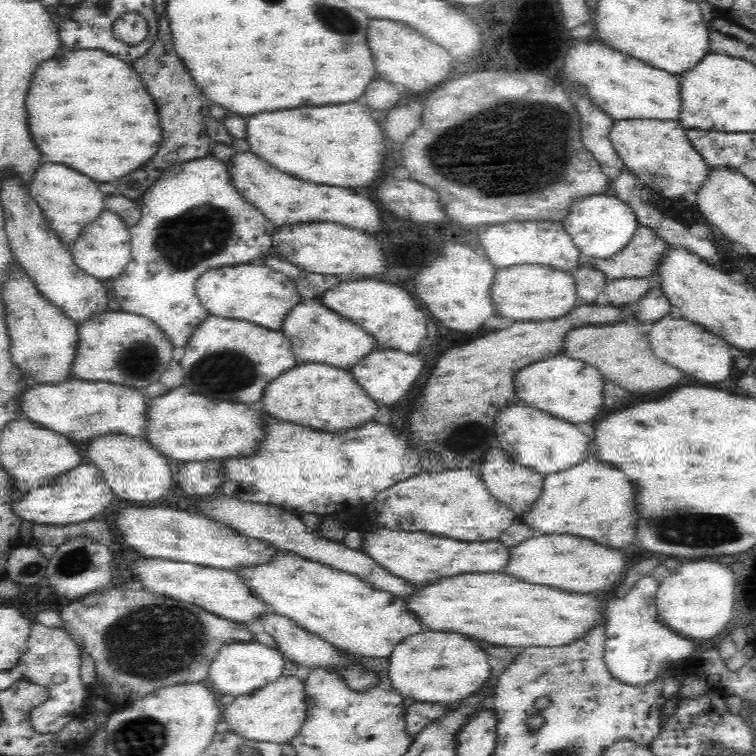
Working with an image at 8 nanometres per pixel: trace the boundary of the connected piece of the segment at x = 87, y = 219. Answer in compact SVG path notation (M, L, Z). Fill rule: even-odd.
M42 164L34 172L28 185L29 193L40 205L48 220L48 225L63 244L72 244L84 226L96 220L103 211L104 194L100 192L98 184L92 178L88 178L64 164Z

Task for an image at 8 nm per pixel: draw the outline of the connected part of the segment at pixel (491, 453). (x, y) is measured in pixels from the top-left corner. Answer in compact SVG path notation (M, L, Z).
M500 446L486 450L480 464L480 478L488 492L504 500L516 516L530 507L542 488L542 475L512 462Z

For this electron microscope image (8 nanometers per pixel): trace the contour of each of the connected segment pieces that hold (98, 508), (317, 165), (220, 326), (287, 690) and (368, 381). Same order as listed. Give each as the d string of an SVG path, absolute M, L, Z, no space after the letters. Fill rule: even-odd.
M80 464L54 477L51 483L41 485L40 488L29 489L18 502L13 502L10 508L12 514L26 522L62 526L62 524L99 518L110 505L112 498L112 491L104 485L104 477L98 468L90 464Z
M358 102L248 114L244 125L250 152L300 180L332 186L370 186L380 174L384 136L370 110Z
M206 316L192 330L180 360L184 388L188 388L188 392L208 396L208 400L252 406L259 406L264 386L294 364L290 342L282 332L272 332L270 328L245 320L228 320L219 316Z
M300 675L281 676L260 690L236 697L232 704L221 706L221 721L228 724L228 732L248 742L289 743L299 734L306 717L304 683Z
M377 347L376 352L372 351L368 356L364 354L358 364L350 368L352 378L362 386L364 392L376 402L382 404L394 404L406 396L410 386L420 378L422 374L422 360L414 356L397 351Z

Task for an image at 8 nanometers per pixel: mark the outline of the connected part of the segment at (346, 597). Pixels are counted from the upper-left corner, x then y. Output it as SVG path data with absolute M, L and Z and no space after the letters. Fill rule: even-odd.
M272 547L266 560L233 570L265 610L289 618L335 648L356 656L386 658L402 638L421 631L418 621L406 612L401 597L374 588L358 575L308 560L290 550Z

